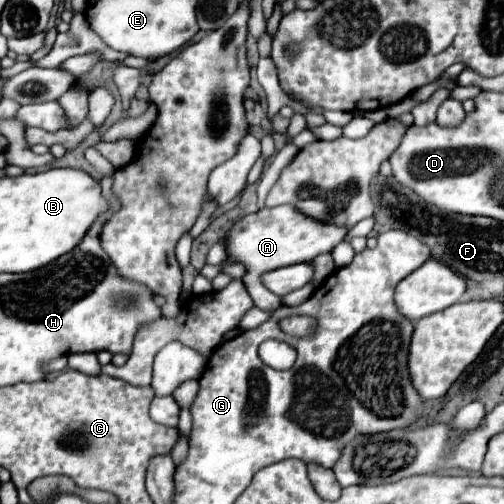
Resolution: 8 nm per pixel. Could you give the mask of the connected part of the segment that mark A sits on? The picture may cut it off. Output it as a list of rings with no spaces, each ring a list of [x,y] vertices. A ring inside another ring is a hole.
[[[278,205],[278,207],[264,207],[256,213],[250,213],[238,223],[234,223],[228,233],[224,235],[224,245],[228,257],[234,259],[234,263],[244,265],[246,273],[242,277],[242,283],[246,285],[250,297],[254,299],[254,305],[266,311],[274,311],[282,301],[278,295],[268,291],[262,283],[262,275],[268,271],[274,271],[278,267],[294,265],[294,263],[306,263],[306,259],[314,259],[322,253],[330,253],[344,237],[344,227],[330,227],[326,223],[314,223],[314,219],[304,219],[304,215],[298,215],[298,211],[290,205]]]

